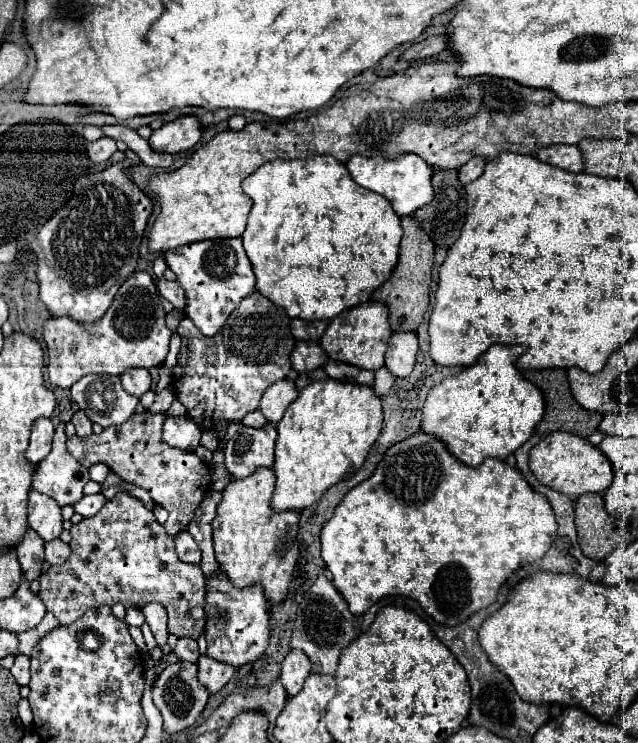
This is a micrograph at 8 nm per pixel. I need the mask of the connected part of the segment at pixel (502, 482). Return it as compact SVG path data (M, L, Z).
M418 432L418 434L410 436L410 438L394 444L392 448L388 448L388 452L384 454L382 462L374 470L374 474L366 482L362 482L356 488L352 488L342 498L342 502L338 504L334 516L324 524L320 542L322 542L322 558L326 562L326 568L332 574L332 584L346 598L348 608L350 608L350 612L354 616L364 614L374 602L382 600L384 596L408 596L412 600L418 600L418 604L426 610L426 614L432 616L438 624L456 626L456 624L462 624L464 620L468 620L468 616L472 616L472 612L478 612L478 610L494 604L500 586L506 582L506 578L512 572L516 572L524 564L538 562L548 552L548 548L552 546L556 530L558 530L558 524L556 524L552 506L548 504L548 500L542 494L534 492L526 484L524 476L516 468L512 468L506 462L496 460L496 458L486 458L480 466L468 468L462 462L458 462L452 454L448 454L448 450L444 448L444 444L440 440L432 438L430 434Z

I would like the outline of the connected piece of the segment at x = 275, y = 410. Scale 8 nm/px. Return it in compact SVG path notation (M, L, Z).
M286 378L278 380L264 392L264 396L260 400L260 412L272 424L276 424L282 420L286 408L296 400L296 396L298 396L298 390L296 390L294 382L286 380Z

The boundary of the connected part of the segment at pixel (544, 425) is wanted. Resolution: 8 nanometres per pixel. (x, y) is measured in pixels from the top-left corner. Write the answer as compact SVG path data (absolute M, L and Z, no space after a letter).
M556 368L556 370L520 370L520 374L526 380L530 380L532 384L536 384L542 390L544 400L546 400L546 414L540 420L540 424L536 426L538 436L544 438L544 436L560 430L560 432L570 432L570 434L576 434L580 438L586 438L592 432L596 432L596 428L602 420L602 414L586 412L574 402L572 394L570 394L570 388L568 388L568 380L566 380L566 370L562 370L562 368Z

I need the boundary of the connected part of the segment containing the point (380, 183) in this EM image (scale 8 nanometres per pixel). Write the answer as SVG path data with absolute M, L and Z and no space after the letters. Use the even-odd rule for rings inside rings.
M416 154L398 156L394 160L352 156L346 166L348 166L348 172L352 174L354 182L358 182L360 186L364 186L376 194L382 194L392 204L394 212L398 212L400 216L412 216L418 208L426 206L434 198L432 168L428 164L424 164L424 160Z

